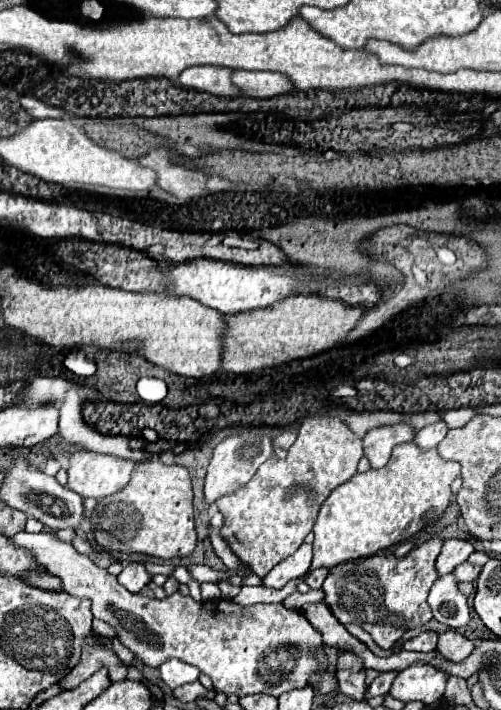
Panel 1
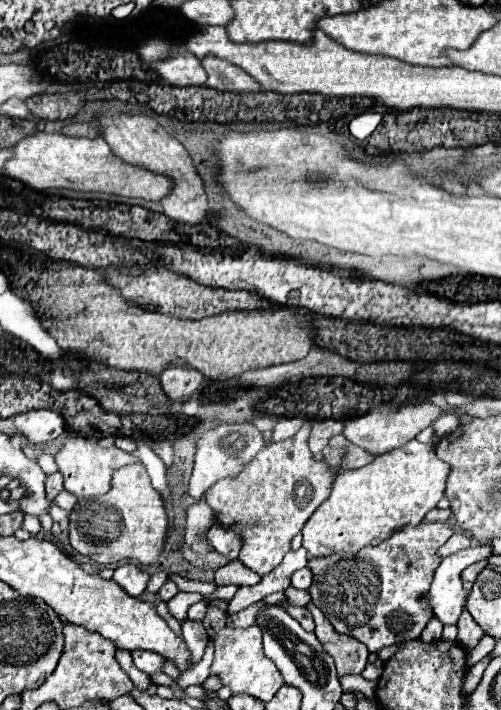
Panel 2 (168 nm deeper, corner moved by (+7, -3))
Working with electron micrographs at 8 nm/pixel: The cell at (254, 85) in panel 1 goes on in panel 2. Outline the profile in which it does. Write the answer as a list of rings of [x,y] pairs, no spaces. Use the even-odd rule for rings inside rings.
[[[205,58],[201,64],[209,74],[209,88],[223,92],[261,92],[259,82],[255,82],[247,72],[243,72],[239,66],[233,66],[227,60]]]

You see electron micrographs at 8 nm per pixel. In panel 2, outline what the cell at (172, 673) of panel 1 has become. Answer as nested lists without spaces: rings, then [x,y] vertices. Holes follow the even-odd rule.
[[[135,650],[133,654],[133,662],[139,670],[143,670],[145,674],[161,674],[165,668],[165,658],[161,654],[155,654],[151,650]]]

